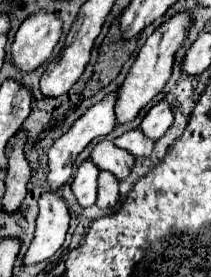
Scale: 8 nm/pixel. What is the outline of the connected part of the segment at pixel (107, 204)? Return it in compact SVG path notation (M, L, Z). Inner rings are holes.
M100 171L96 205L100 209L112 209L112 207L118 205L118 201L120 201L120 195L118 195L118 181L116 181L116 177L110 175L108 171Z

